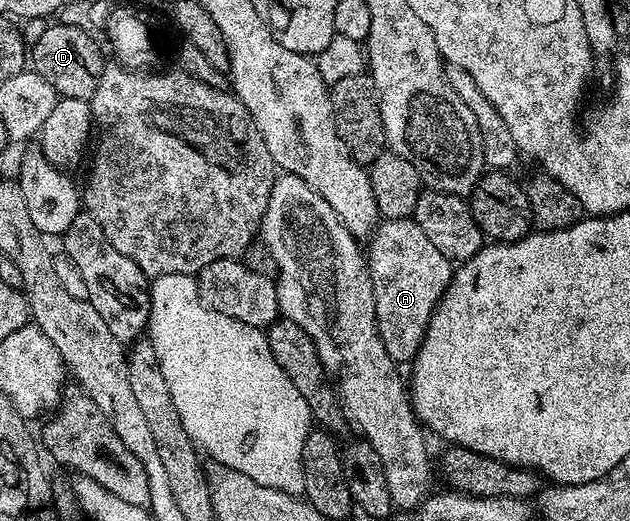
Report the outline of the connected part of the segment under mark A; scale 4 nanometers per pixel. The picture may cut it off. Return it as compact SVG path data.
M408 218L406 220L383 220L382 223L376 227L375 231L371 233L369 243L371 243L371 245L368 247L366 246L365 248L365 267L367 272L371 275L371 281L373 282L375 321L377 322L379 337L381 338L381 342L385 346L385 350L389 354L391 360L396 362L402 362L402 360L407 360L407 362L414 361L415 354L423 341L425 330L431 321L431 315L435 313L435 305L438 304L440 298L445 294L445 290L451 281L451 274L453 271L452 261L447 260L445 254L441 254L441 250L437 250L437 246L433 246L433 242L429 242L425 230L421 230L421 226L417 226L417 222L413 218Z

